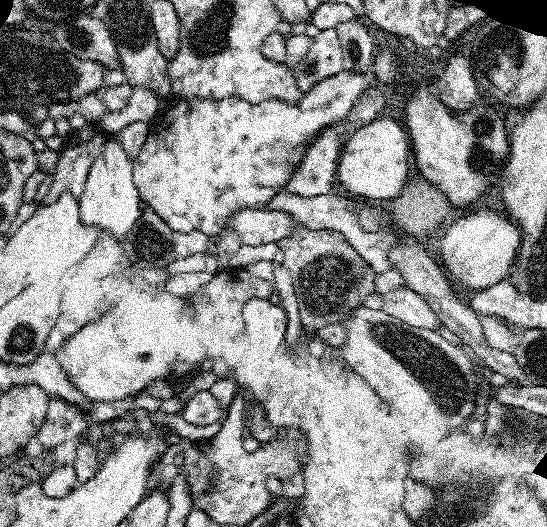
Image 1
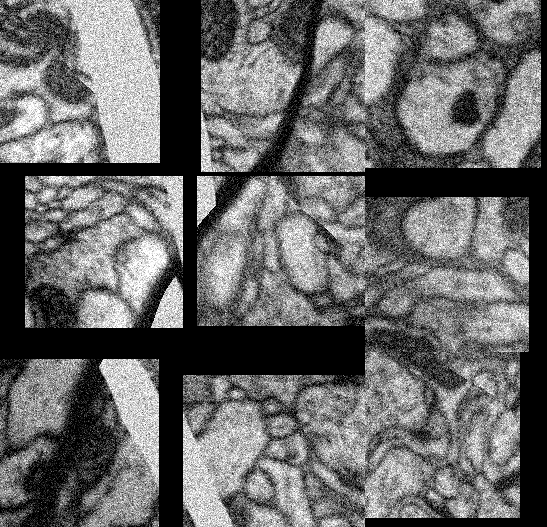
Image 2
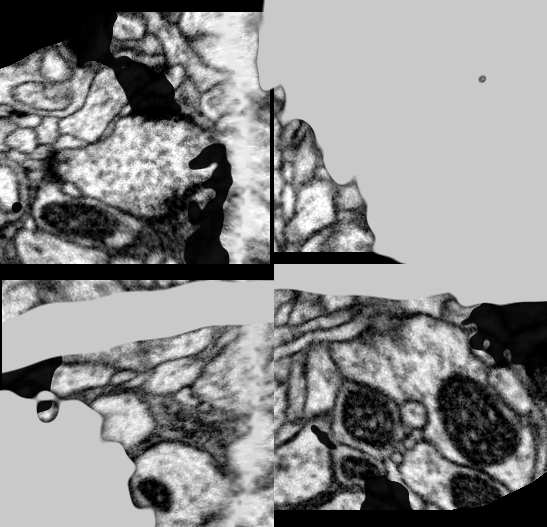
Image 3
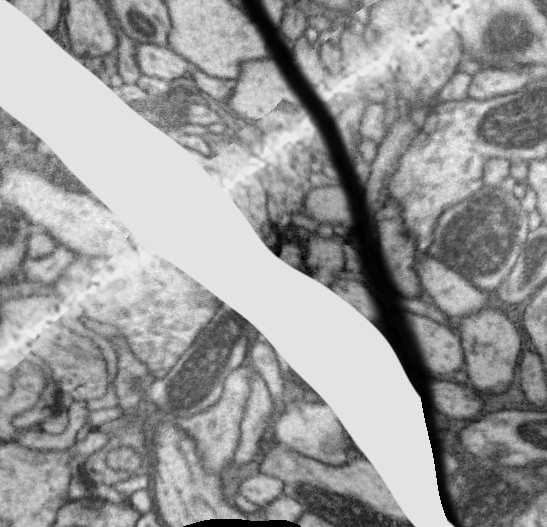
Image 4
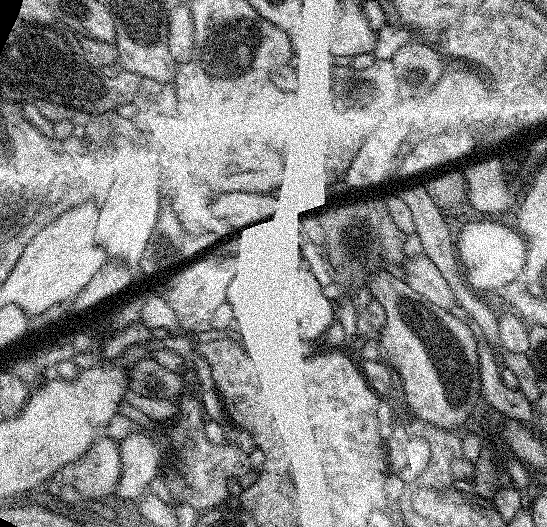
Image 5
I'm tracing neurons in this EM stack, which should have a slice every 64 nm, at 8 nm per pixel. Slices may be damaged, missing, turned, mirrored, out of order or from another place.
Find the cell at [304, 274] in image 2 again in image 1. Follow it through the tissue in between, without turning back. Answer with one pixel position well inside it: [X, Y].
[265, 328]

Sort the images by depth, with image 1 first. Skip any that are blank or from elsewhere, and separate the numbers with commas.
1, 5, 3, 2, 4

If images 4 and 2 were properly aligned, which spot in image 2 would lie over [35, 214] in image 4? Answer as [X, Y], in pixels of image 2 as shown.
[224, 482]

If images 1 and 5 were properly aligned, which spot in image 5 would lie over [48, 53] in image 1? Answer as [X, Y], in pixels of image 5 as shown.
[68, 55]

